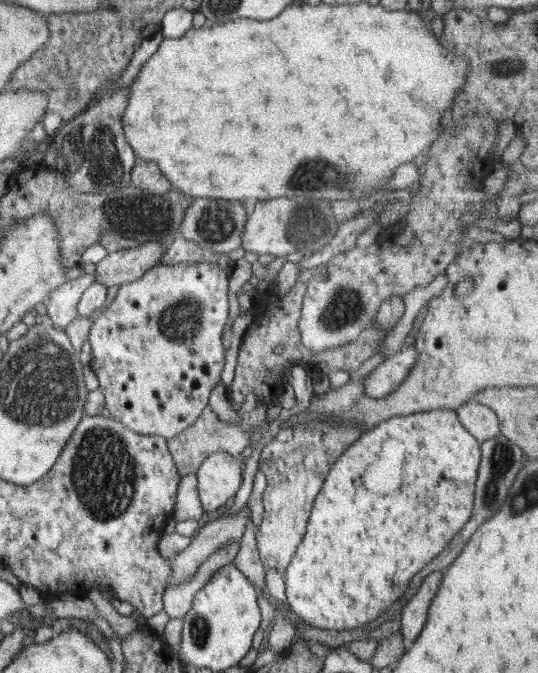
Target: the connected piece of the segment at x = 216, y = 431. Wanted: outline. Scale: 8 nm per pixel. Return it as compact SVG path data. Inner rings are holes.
M258 400L258 405L254 410L239 416L238 423L228 423L220 420L212 408L210 408L210 405L206 406L199 418L190 427L180 432L174 438L167 438L167 446L176 464L178 474L181 476L195 474L200 464L208 456L211 456L212 452L220 451L238 457L244 448L249 445L252 432L256 428L260 428L262 424L268 423L266 421L268 405L268 403Z

